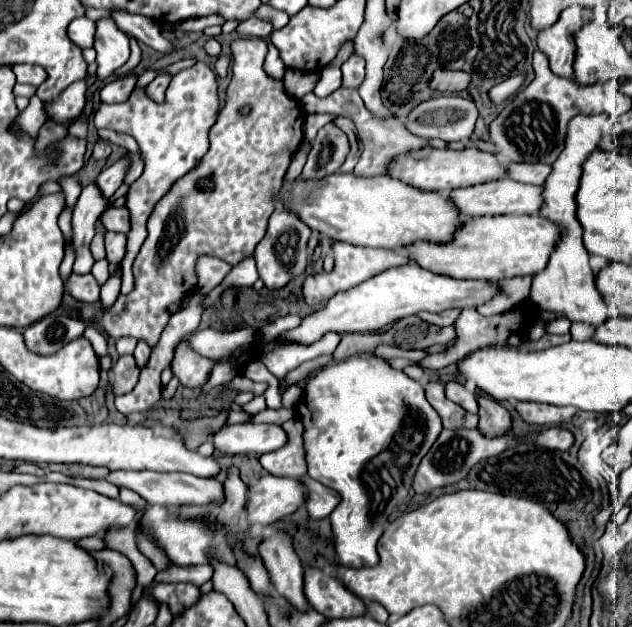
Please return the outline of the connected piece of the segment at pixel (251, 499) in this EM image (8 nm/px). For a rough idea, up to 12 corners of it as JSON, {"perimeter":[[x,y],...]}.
{"perimeter":[[261,476],[247,488],[247,524],[273,524],[305,504],[303,484]]}

